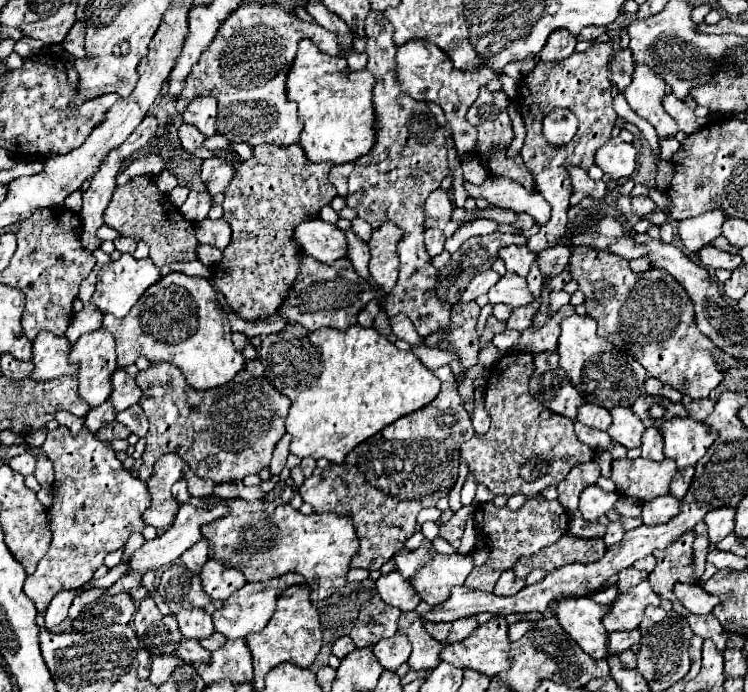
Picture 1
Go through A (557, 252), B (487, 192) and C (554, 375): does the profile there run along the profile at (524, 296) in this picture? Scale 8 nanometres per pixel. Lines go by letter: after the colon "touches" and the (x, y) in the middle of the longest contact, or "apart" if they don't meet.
A: apart
B: apart
C: apart

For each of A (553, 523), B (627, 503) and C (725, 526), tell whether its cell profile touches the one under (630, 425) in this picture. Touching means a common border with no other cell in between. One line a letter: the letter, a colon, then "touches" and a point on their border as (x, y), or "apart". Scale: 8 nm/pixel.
A: apart
B: apart
C: apart

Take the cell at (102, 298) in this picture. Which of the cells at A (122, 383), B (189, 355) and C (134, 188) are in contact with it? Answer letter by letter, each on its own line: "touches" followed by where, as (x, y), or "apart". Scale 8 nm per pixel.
A: apart
B: touches (133, 304)
C: touches (153, 262)

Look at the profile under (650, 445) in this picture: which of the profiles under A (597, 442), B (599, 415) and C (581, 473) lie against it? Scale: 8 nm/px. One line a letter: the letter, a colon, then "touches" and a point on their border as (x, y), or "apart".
A: apart
B: apart
C: apart

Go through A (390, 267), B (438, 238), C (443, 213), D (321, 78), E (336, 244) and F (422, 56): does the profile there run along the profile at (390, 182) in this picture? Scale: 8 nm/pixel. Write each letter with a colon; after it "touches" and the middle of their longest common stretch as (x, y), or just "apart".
A: touches (396, 250)
B: touches (425, 246)
C: touches (424, 207)
D: touches (374, 112)
E: apart
F: touches (399, 82)

